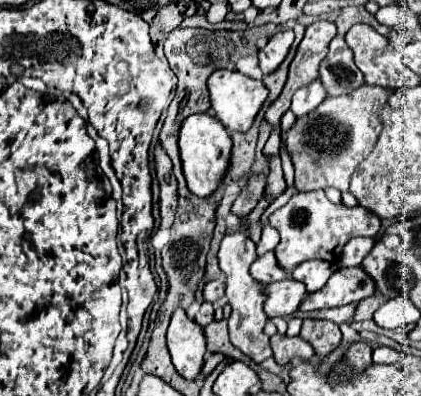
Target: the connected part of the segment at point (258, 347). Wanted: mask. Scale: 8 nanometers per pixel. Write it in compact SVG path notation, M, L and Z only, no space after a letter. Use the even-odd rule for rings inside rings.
M242 226L240 230L226 234L222 238L220 250L218 250L218 262L220 262L220 270L226 274L226 298L228 298L228 304L232 306L232 314L228 318L230 340L248 358L252 358L256 364L260 364L272 356L268 336L262 332L262 328L268 320L268 316L264 312L264 302L266 302L268 294L266 294L266 284L254 280L248 272L248 268L252 266L252 260L256 260L256 244L248 236L248 226Z

